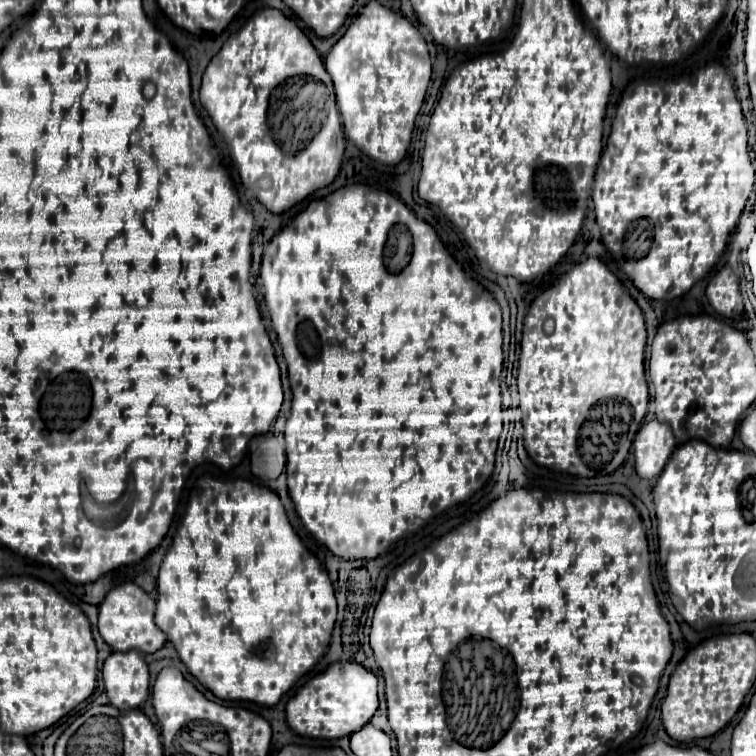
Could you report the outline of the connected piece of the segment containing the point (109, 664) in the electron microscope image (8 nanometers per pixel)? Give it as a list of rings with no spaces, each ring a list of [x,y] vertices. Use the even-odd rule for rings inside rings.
[[[138,651],[112,653],[104,661],[102,679],[110,703],[120,711],[138,709],[148,699],[150,673]]]

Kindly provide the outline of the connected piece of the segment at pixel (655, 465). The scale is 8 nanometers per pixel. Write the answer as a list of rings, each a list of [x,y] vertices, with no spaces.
[[[648,421],[640,427],[634,439],[634,457],[636,457],[636,473],[642,479],[656,479],[672,451],[676,449],[676,439],[672,435],[670,425],[660,421]]]

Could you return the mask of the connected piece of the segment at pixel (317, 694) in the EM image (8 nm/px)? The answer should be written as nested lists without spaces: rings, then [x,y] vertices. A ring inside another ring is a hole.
[[[340,661],[340,663],[332,663],[324,673],[320,673],[312,681],[308,681],[298,691],[298,695],[288,701],[286,719],[288,719],[290,729],[302,737],[340,739],[340,737],[348,737],[348,735],[360,731],[372,719],[376,709],[378,709],[378,681],[376,681],[374,673],[370,673],[368,669],[364,669],[362,665],[358,665],[354,661]]]

